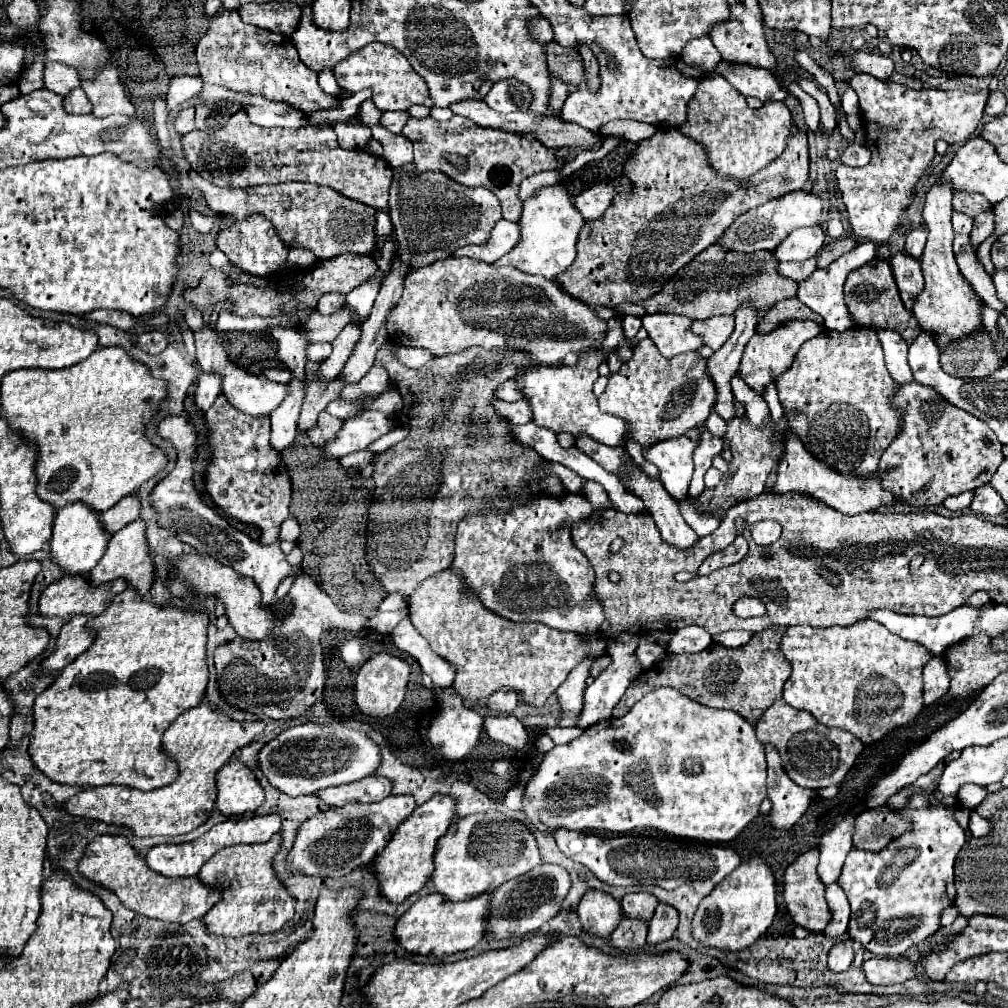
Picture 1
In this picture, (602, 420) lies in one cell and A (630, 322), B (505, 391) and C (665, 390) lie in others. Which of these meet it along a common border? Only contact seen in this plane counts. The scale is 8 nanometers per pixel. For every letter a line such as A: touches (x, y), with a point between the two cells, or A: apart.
A: touches (623, 330)
B: touches (520, 389)
C: touches (616, 415)

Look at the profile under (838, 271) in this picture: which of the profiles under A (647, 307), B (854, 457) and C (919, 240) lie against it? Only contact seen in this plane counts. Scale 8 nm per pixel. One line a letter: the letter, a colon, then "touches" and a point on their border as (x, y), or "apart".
A: touches (797, 289)
B: touches (843, 331)
C: apart

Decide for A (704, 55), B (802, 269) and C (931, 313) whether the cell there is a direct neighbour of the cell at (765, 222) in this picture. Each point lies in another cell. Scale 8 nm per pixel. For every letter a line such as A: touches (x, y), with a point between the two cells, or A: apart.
A: apart
B: apart
C: apart

